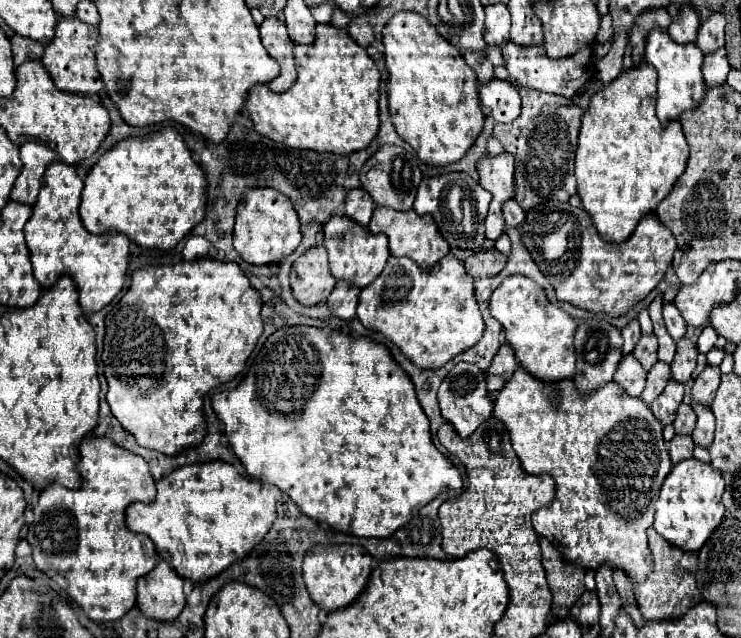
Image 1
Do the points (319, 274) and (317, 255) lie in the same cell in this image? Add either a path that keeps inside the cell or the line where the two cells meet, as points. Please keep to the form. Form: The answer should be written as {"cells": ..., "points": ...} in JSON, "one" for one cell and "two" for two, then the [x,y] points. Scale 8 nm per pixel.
{"cells":"one","points":[[316,264]]}

